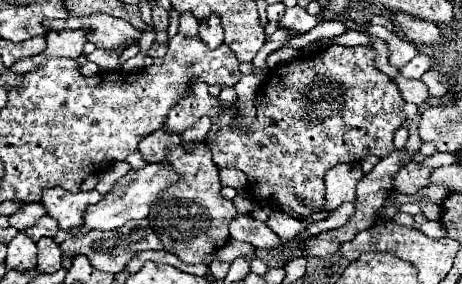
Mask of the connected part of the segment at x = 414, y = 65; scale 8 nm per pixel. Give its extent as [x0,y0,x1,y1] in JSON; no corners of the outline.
[400,55,430,79]

